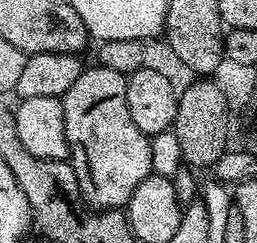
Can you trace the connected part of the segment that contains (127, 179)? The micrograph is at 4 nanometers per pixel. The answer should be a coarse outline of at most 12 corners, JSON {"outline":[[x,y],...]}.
{"outline":[[81,69],[62,101],[81,199],[127,207],[153,173],[127,77]]}

